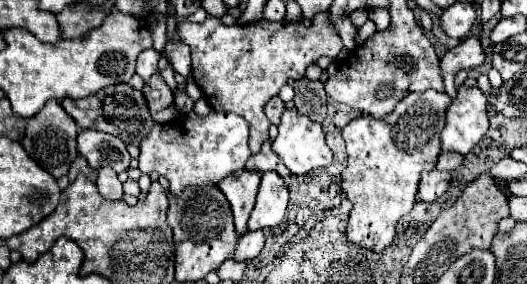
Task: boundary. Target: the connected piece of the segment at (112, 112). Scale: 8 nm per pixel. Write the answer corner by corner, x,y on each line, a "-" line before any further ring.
114,84
114,86
98,90
90,98
82,98
82,100
66,98
66,100
62,100
62,108
76,120
76,124
80,128
94,128
94,130
102,130
102,132
108,132
114,136
124,134
122,140
126,144
136,144
136,146
140,146
140,142
150,134
150,130
154,126
154,120
152,120
152,114
148,110
142,90
134,90
130,84

